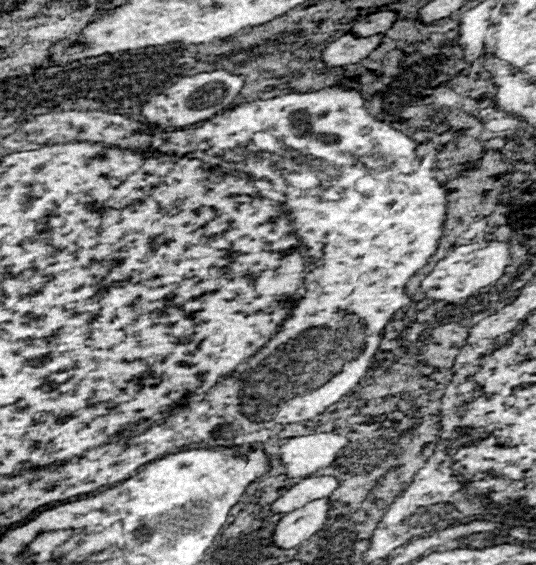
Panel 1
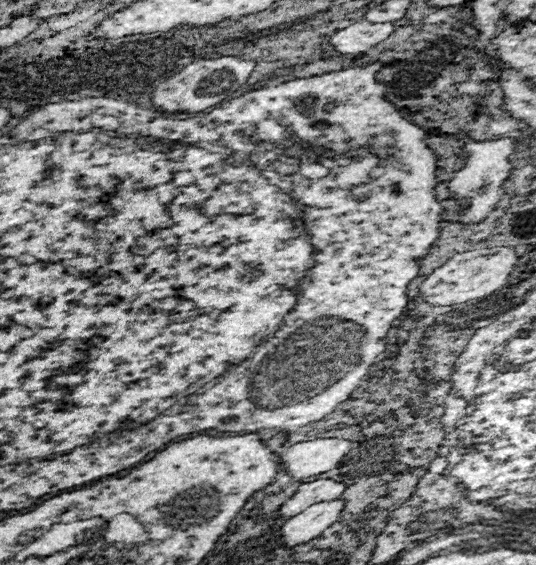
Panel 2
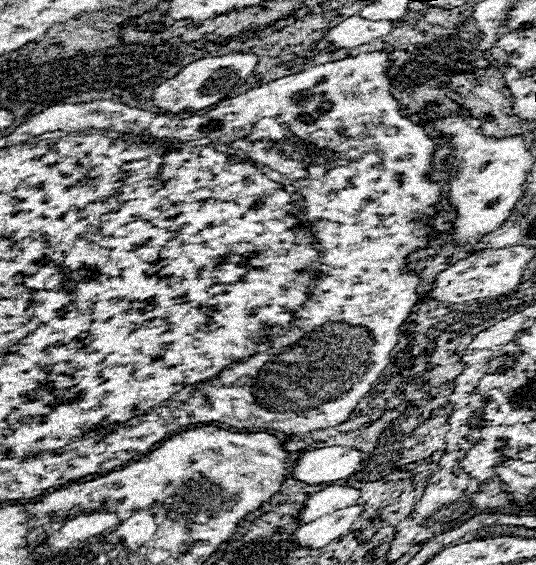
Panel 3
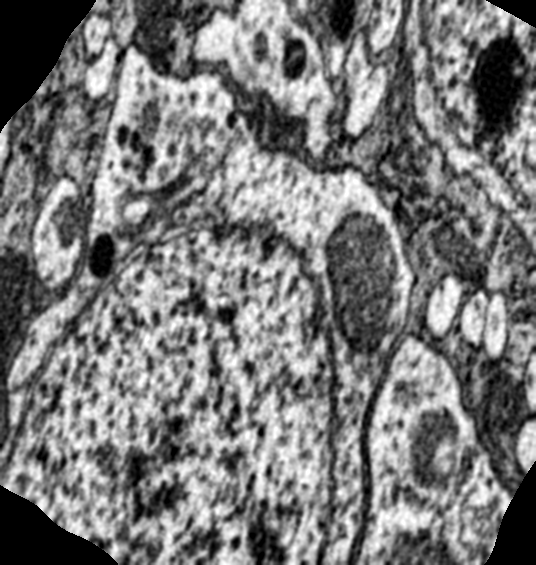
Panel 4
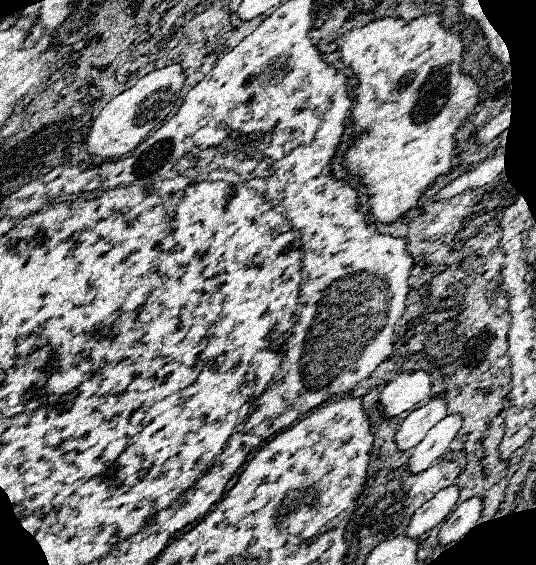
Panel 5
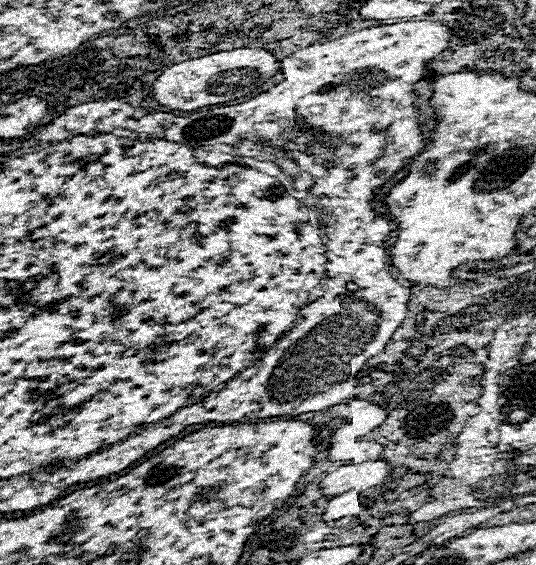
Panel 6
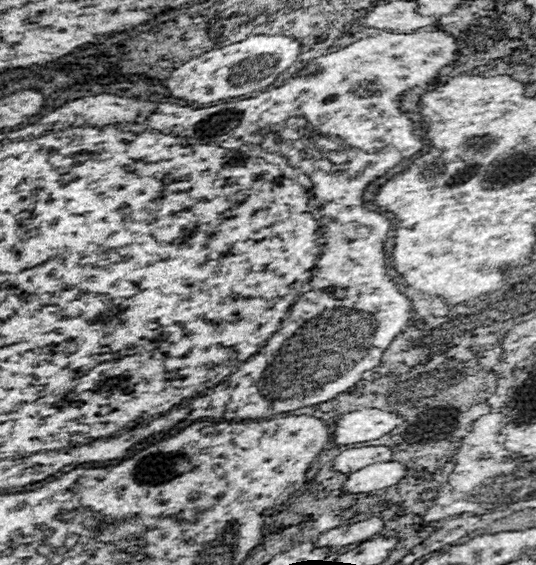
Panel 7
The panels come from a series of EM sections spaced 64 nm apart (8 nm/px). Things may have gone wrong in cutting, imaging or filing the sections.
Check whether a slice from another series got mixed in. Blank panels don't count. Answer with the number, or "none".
none

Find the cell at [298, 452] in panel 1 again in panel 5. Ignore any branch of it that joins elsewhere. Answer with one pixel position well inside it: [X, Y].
[407, 391]

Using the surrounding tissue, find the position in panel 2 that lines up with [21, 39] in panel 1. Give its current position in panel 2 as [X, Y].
[26, 30]

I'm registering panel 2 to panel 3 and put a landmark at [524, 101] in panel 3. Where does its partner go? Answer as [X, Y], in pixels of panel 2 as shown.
[526, 95]

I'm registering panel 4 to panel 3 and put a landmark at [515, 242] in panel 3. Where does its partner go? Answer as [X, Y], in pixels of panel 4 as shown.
[343, 61]

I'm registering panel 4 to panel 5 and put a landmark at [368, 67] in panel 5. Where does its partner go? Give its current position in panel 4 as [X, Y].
[222, 54]

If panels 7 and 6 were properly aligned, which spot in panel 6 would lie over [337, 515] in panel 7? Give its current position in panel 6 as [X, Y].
[329, 532]

